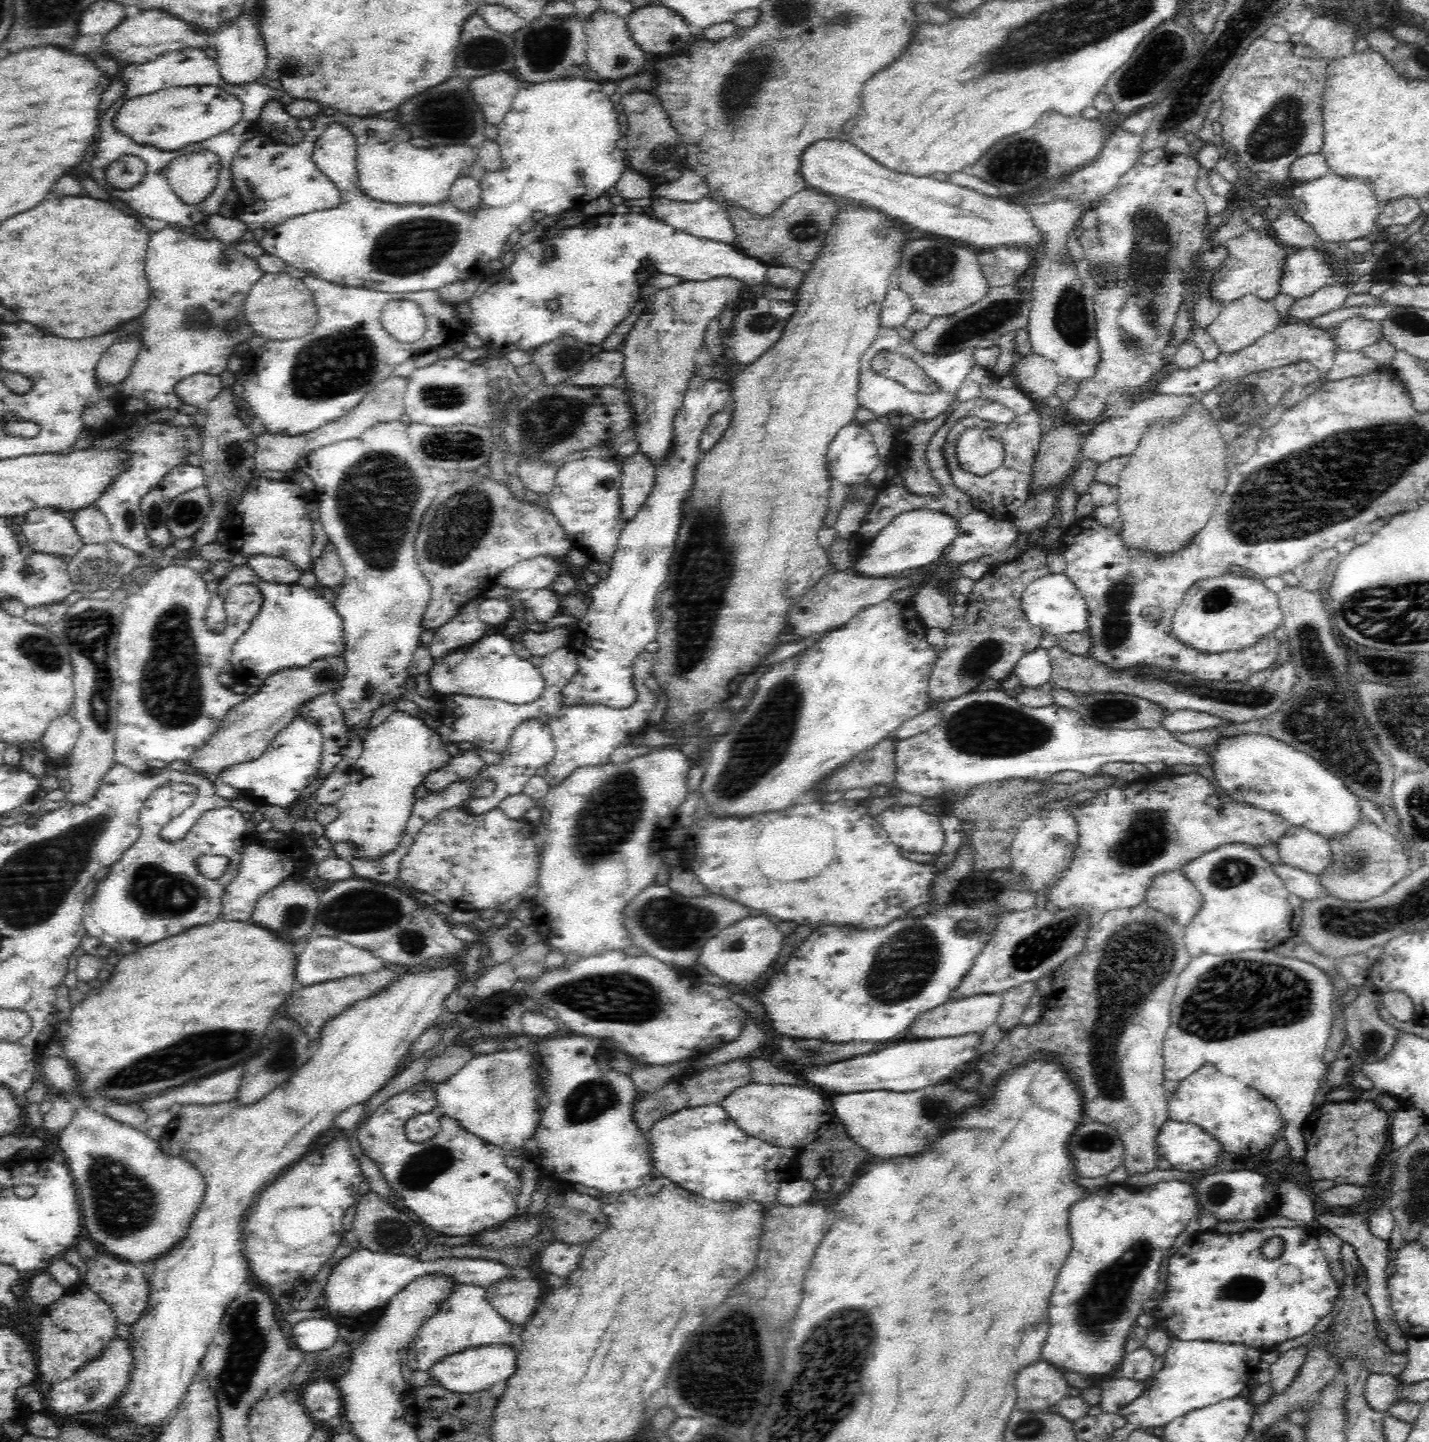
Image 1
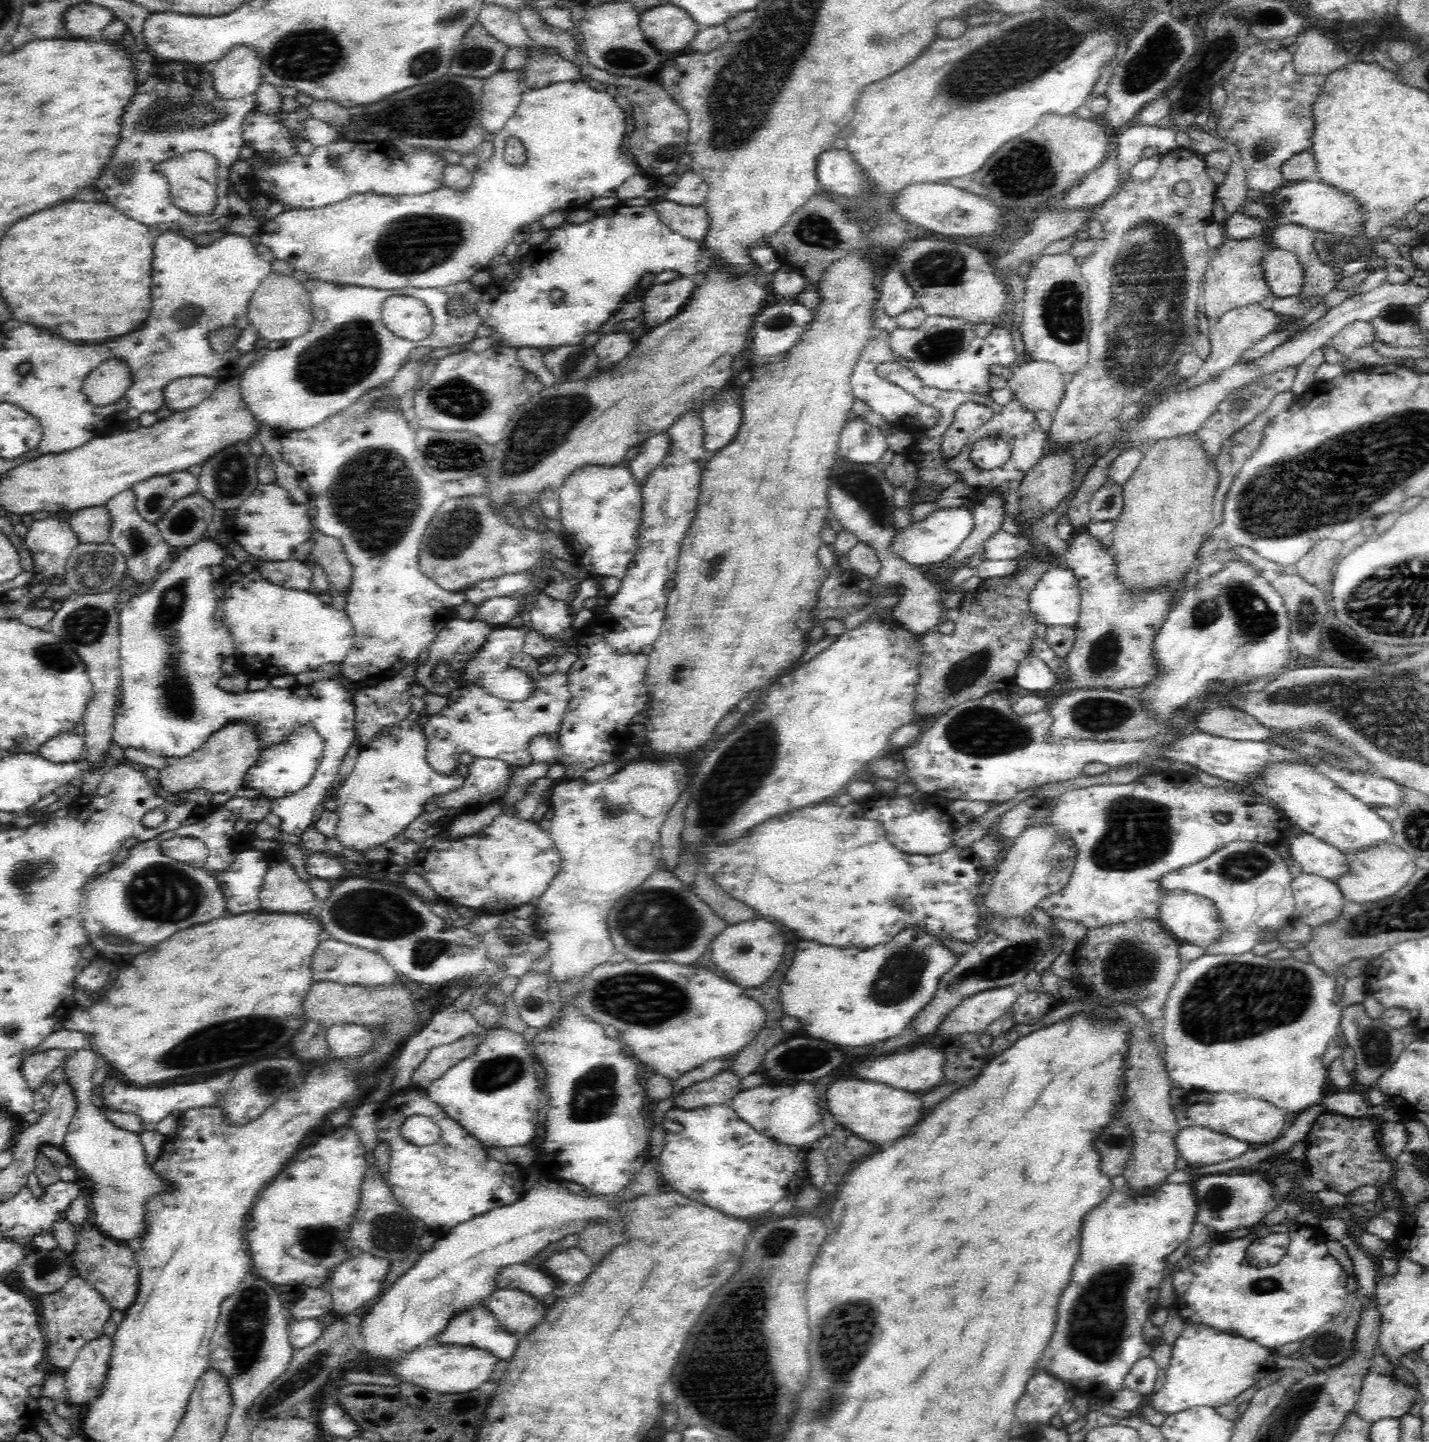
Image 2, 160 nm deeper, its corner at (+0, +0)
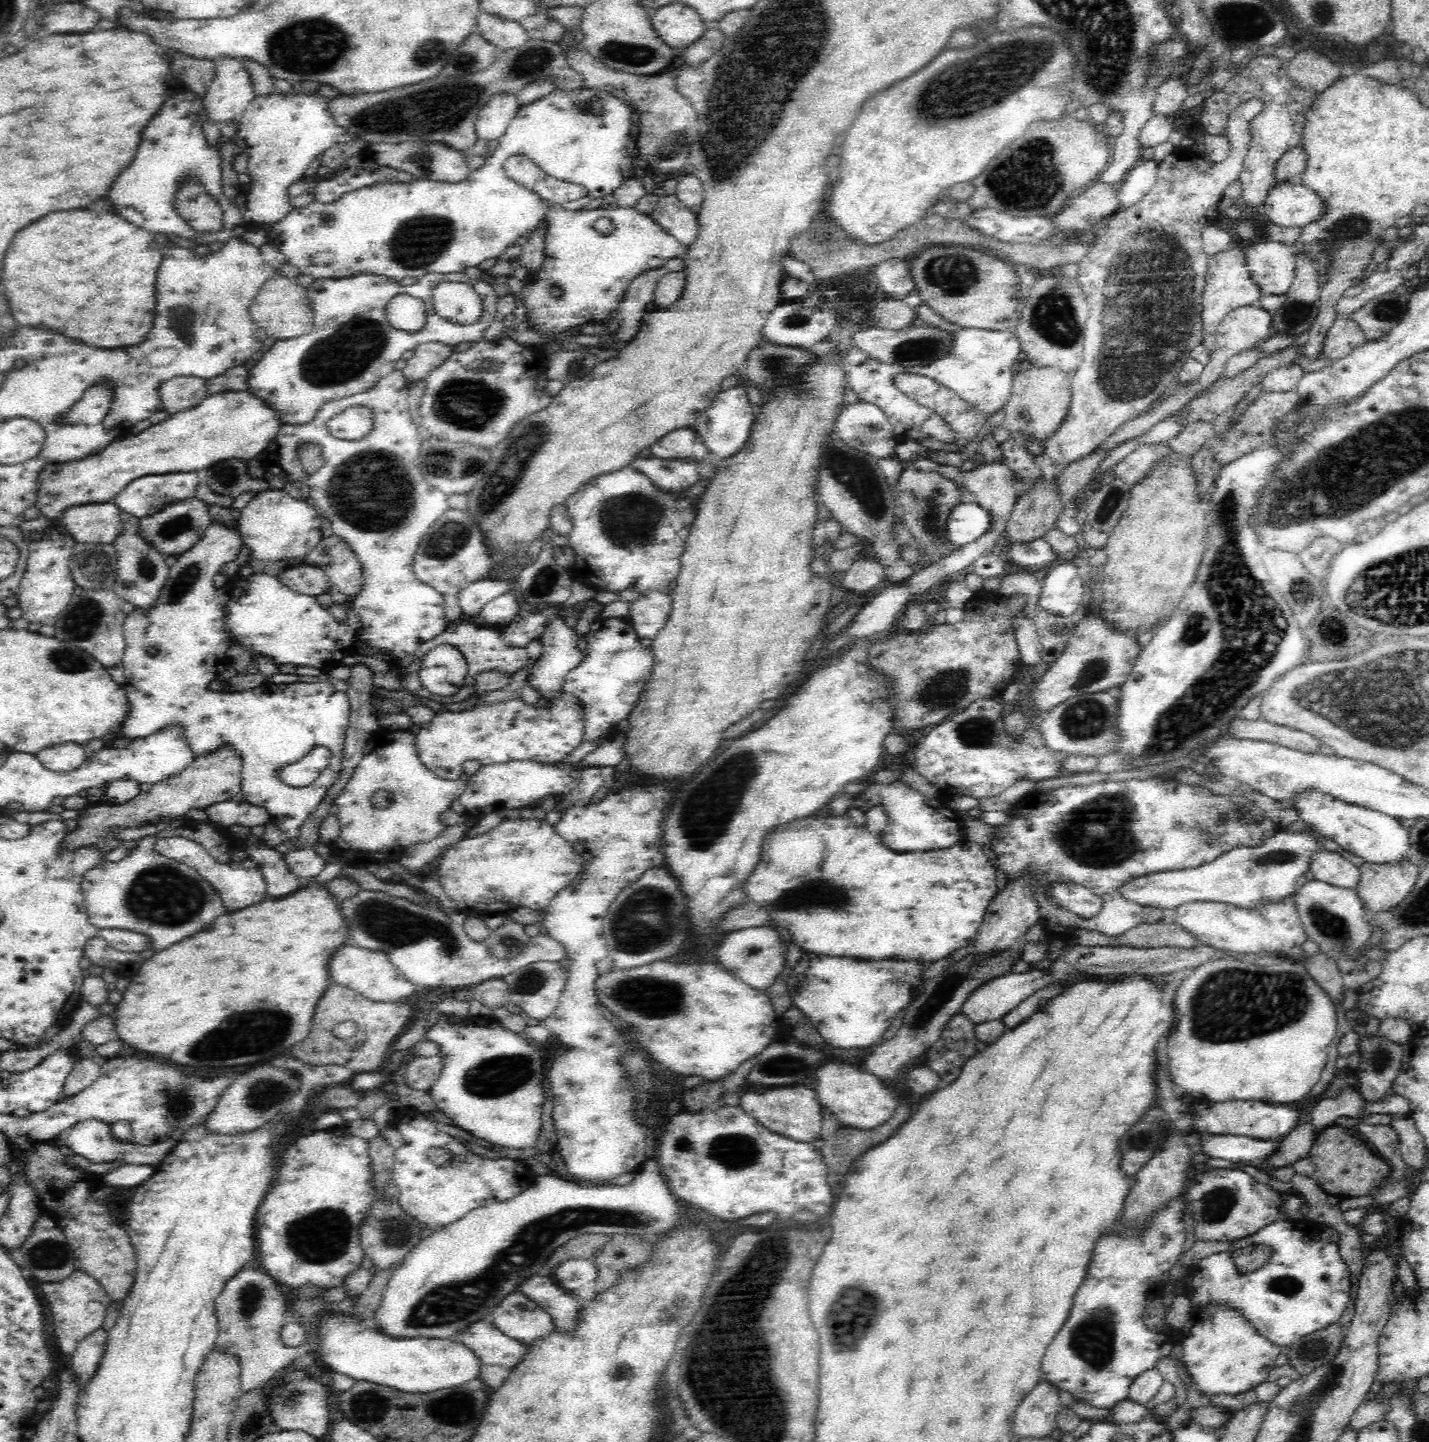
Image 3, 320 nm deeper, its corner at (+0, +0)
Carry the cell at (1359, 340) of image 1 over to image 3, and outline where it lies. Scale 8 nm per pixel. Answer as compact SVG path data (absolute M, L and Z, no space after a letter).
M1337 318L1324 342L1323 354L1330 360L1348 356L1358 346L1364 346L1368 337L1352 318Z

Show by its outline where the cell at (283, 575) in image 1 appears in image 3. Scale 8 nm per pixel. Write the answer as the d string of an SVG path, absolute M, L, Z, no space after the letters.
M301 564L287 568L280 571L276 577L282 585L298 594L317 597L335 590L325 572L312 565Z

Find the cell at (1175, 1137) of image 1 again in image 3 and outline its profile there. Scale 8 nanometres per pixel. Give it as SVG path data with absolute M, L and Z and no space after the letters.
M1202 1133L1204 1156L1222 1158L1233 1163L1252 1165L1262 1162L1275 1148L1276 1141L1260 1141L1248 1136L1234 1134Z

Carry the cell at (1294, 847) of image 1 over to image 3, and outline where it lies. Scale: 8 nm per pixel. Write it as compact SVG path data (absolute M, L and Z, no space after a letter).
M1324 848L1314 851L1309 857L1310 877L1350 889L1357 885L1359 868L1342 854Z

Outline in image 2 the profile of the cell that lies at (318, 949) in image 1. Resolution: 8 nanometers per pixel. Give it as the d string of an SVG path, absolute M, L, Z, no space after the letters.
M321 939L312 952L310 974L312 974L312 983L332 981L347 985L374 986L396 981L398 972L388 964L384 957L374 951L338 939Z

